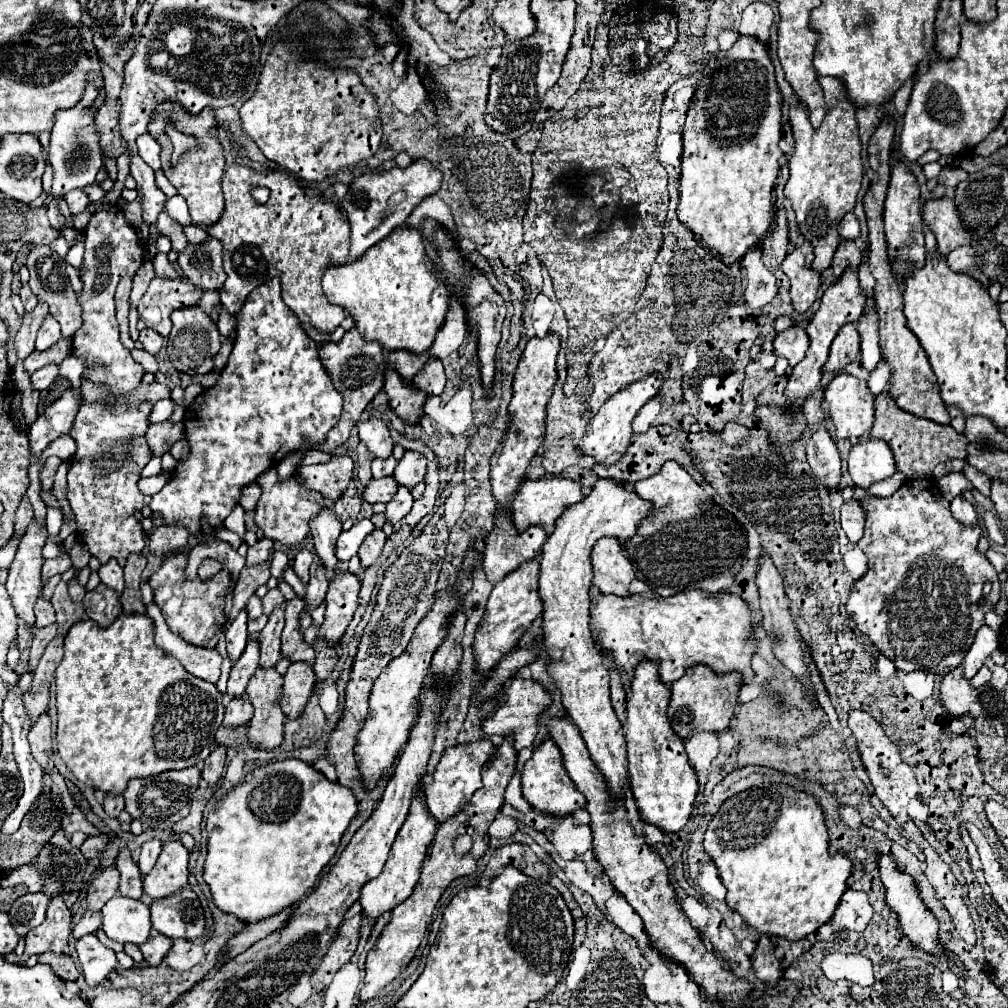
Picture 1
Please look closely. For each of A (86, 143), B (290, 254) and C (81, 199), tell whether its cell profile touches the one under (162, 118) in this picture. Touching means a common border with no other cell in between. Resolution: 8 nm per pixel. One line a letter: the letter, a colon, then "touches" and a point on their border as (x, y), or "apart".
A: apart
B: touches (222, 196)
C: apart

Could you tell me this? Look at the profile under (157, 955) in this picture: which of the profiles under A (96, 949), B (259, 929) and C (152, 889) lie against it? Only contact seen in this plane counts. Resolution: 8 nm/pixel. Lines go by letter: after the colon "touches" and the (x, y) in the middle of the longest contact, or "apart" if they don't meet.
A: apart
B: apart
C: apart

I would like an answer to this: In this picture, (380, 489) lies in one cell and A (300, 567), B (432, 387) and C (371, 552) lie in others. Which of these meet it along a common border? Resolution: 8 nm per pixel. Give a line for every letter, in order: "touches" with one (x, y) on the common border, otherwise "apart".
A: apart
B: apart
C: apart

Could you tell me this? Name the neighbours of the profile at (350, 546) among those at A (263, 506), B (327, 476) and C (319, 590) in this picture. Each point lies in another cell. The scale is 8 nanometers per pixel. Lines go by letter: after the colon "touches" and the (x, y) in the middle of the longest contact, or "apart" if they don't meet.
A: apart
B: apart
C: apart

